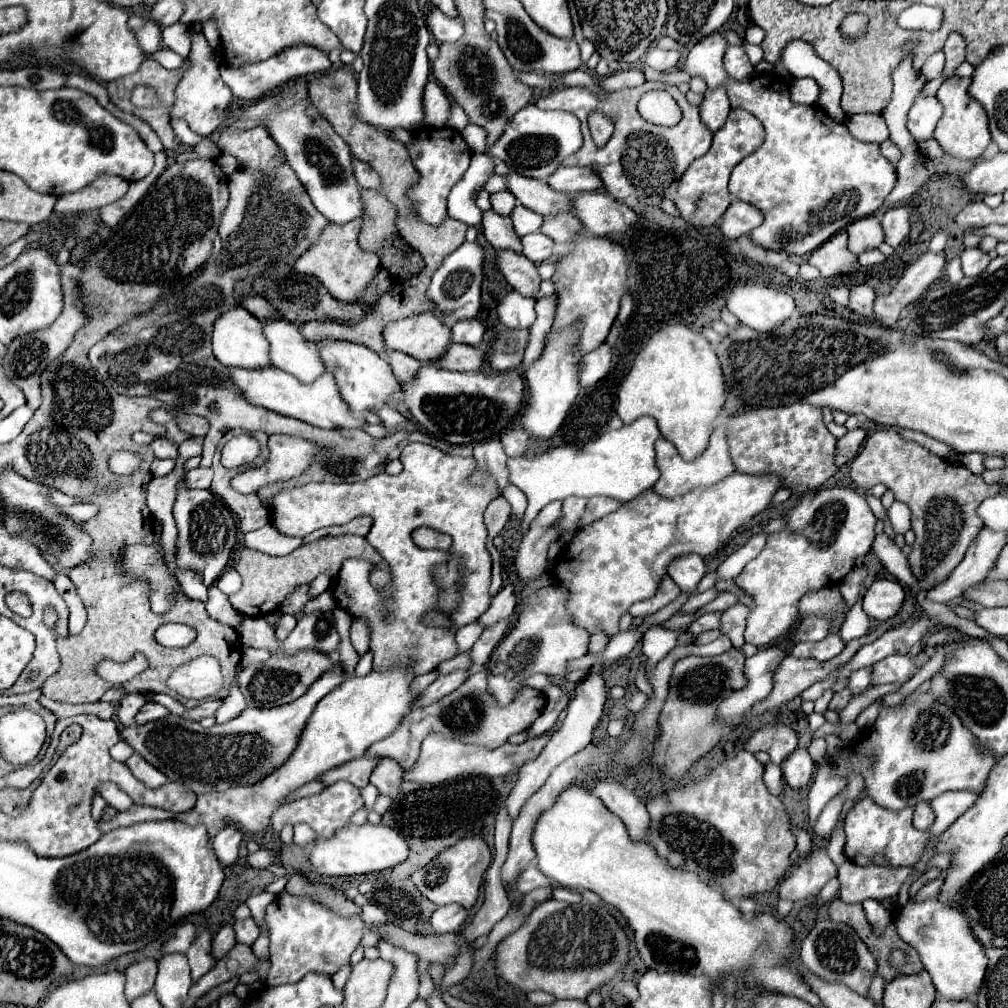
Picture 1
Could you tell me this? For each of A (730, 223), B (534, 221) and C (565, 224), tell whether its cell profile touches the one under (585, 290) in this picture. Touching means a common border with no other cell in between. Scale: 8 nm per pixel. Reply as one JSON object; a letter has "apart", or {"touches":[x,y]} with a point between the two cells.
{"A":"apart","B":"apart","C":{"touches":[576,235]}}

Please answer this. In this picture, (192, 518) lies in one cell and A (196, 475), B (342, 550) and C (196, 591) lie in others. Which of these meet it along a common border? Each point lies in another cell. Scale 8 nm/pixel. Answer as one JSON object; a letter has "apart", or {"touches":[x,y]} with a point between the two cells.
{"A":{"touches":[193,488]},"B":{"touches":[236,571]},"C":{"touches":[192,571]}}

